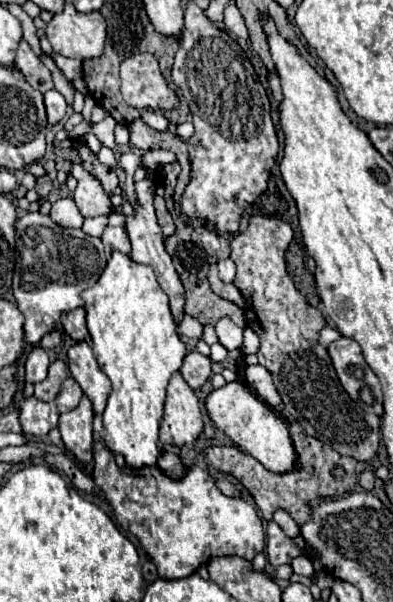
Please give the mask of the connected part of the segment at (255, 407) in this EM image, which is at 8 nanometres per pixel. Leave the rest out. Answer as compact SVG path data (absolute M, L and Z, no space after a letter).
M233 381L225 383L219 389L213 389L205 397L207 413L217 429L221 429L239 449L253 455L259 463L263 463L273 473L287 473L295 469L295 449L291 445L291 437L283 419L259 397L255 397L243 383Z

